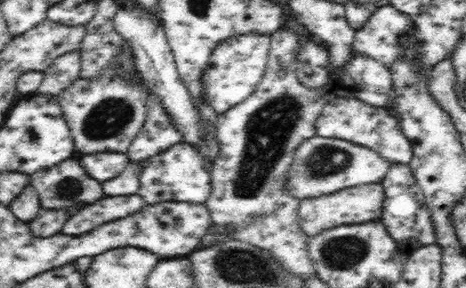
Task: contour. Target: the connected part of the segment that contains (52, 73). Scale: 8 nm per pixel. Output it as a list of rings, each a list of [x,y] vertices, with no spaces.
[[[80,50],[64,53],[51,63],[42,73],[44,77],[35,94],[54,95],[67,89],[80,78]]]

